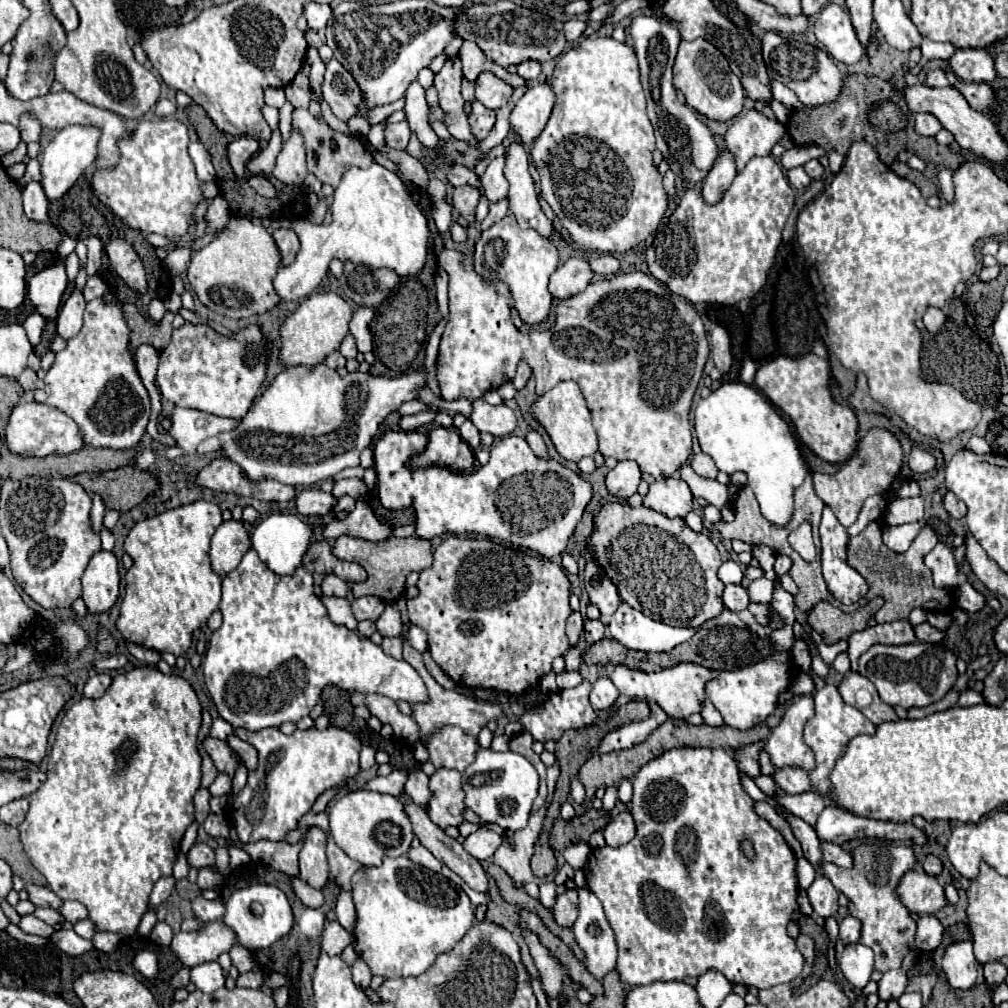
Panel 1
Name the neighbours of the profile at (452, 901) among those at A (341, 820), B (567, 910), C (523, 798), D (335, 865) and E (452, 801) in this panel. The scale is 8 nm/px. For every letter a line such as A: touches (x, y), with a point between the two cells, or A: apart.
A: touches (383, 857)
B: apart
C: apart
D: touches (353, 875)
E: apart

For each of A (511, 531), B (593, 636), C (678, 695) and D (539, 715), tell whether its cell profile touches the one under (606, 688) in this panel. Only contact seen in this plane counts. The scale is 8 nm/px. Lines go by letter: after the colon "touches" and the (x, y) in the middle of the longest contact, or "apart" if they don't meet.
A: apart
B: apart
C: touches (613, 683)
D: touches (590, 702)

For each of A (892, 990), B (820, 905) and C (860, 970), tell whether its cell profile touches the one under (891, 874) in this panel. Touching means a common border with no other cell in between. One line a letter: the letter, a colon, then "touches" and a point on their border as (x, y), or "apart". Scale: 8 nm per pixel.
A: touches (891, 969)
B: touches (830, 881)
C: touches (870, 949)

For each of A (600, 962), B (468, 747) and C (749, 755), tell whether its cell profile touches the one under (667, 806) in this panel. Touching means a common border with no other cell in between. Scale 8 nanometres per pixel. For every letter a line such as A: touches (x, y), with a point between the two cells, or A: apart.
A: touches (608, 923)
B: apart
C: touches (734, 760)

